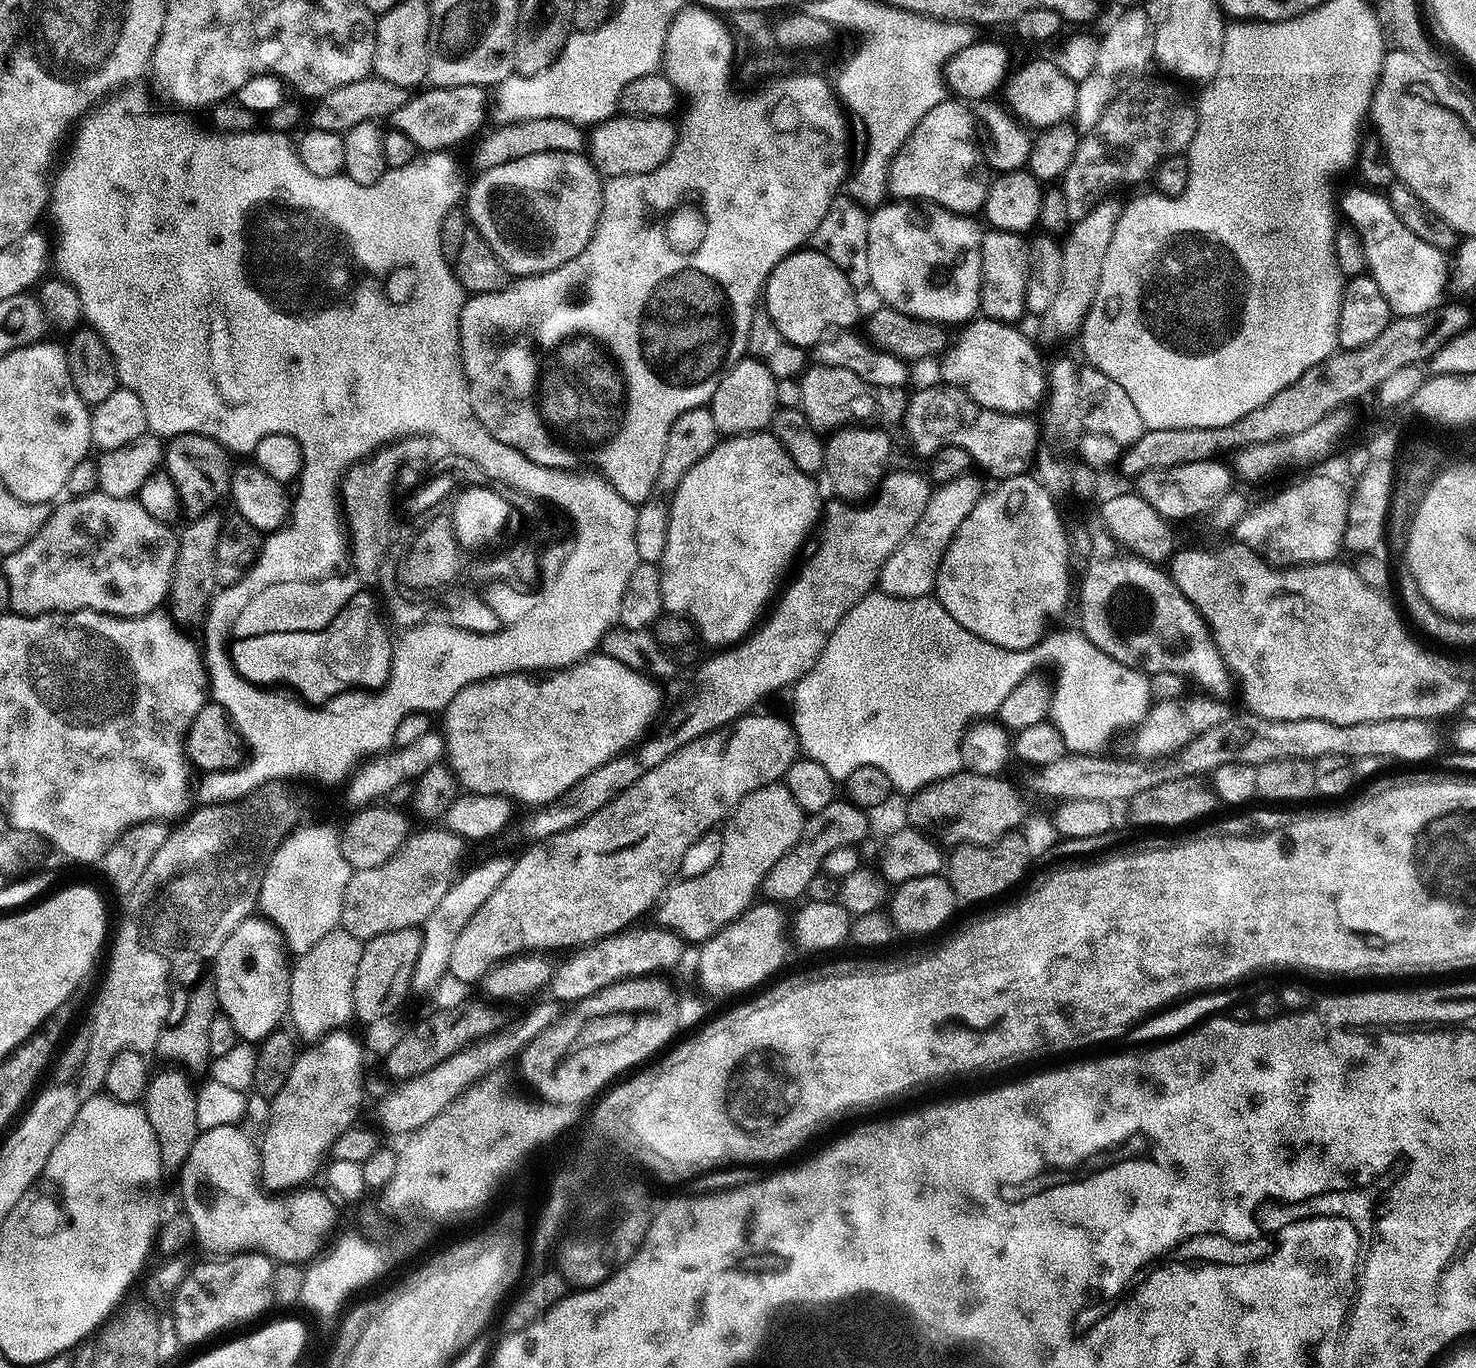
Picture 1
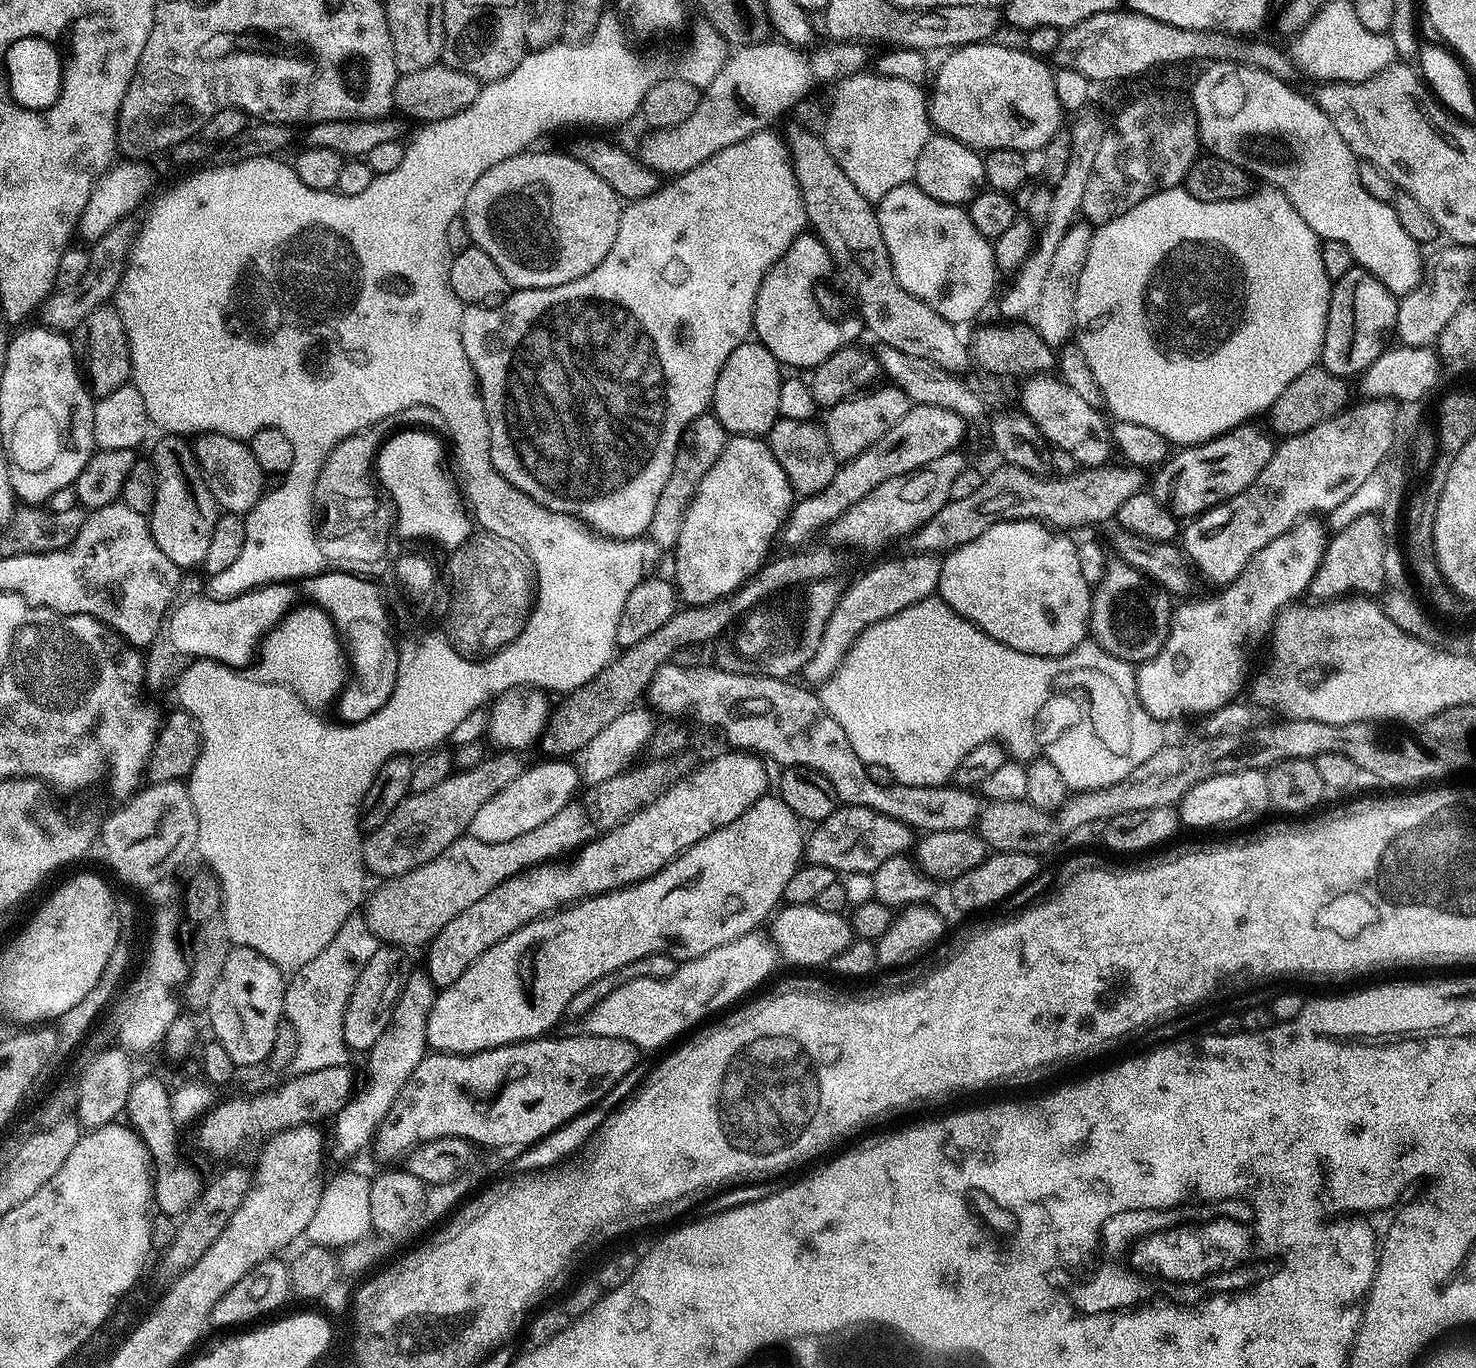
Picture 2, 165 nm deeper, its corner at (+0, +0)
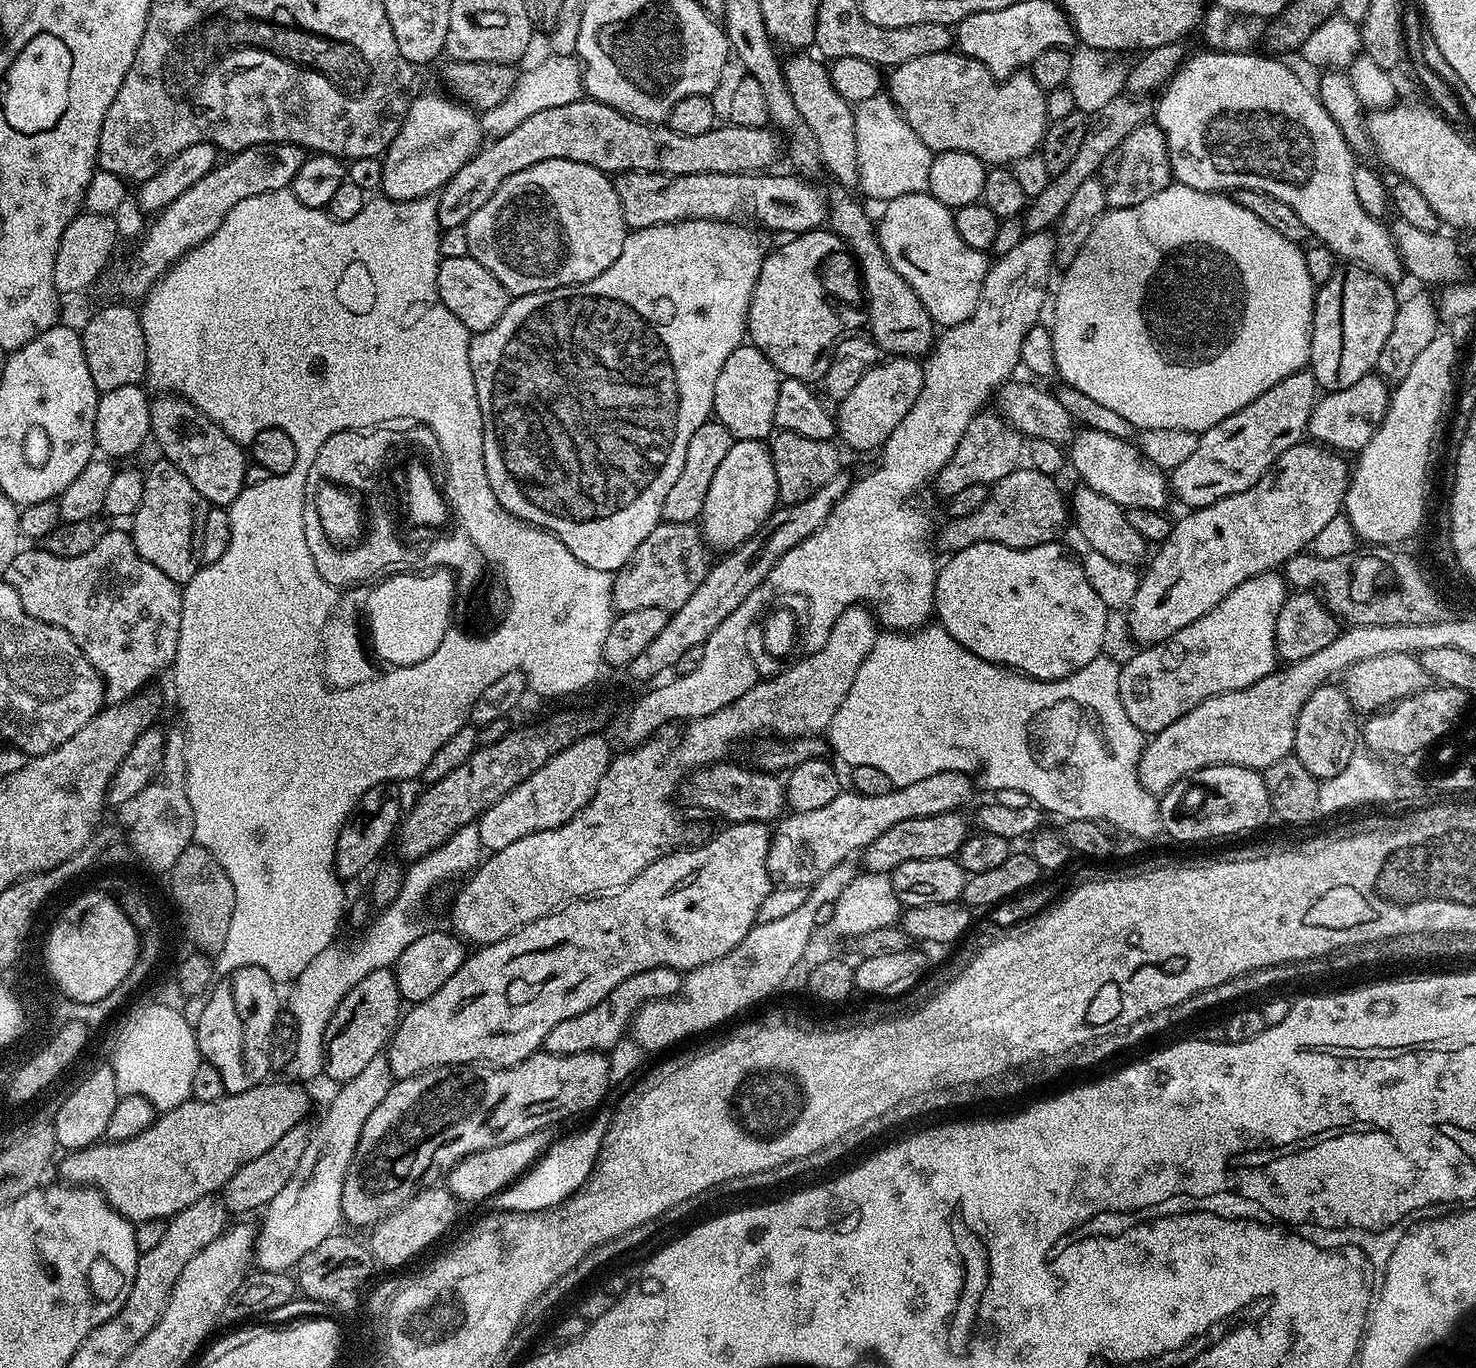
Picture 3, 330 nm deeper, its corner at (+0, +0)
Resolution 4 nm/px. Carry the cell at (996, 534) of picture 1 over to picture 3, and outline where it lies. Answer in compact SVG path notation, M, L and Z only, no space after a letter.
M987 540L974 546L966 546L966 550L961 552L951 553L945 559L948 561L945 564L943 561L939 565L936 573L934 616L940 627L945 628L962 647L970 650L970 654L978 654L978 658L982 658L986 662L1001 664L1003 668L1013 669L1021 672L1023 676L1029 676L1035 680L1061 680L1078 670L1082 670L1082 666L1094 662L1094 658L1105 651L1104 639L1108 636L1110 609L1104 605L1102 598L1098 598L1094 586L1090 586L1090 582L1084 573L1083 563L1077 557L1075 560L1074 557L1067 556L1058 545L1059 543L1053 542L1051 544L1039 544L1033 548L1011 548Z

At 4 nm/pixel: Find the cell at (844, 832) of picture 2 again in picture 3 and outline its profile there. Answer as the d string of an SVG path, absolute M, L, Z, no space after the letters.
M960 812L934 814L926 818L910 818L906 822L898 822L898 826L890 826L890 830L882 830L878 838L862 849L863 867L869 872L891 874L902 862L918 862L922 858L955 857L970 835L970 828L963 820Z

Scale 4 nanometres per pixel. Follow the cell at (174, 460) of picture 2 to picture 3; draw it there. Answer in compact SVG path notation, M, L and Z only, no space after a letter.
M157 459L157 464L152 469L144 472L144 489L142 490L142 502L138 506L136 515L131 517L130 535L132 544L138 550L138 554L162 570L166 578L170 578L174 583L181 586L194 578L194 574L201 568L200 547L202 546L202 526L204 525L204 514L206 511L206 501L204 497L190 486L190 478L178 470L168 460Z

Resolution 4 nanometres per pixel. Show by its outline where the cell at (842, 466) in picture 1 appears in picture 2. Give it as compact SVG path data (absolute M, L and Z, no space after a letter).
M877 387L875 390L857 394L850 400L838 402L823 413L822 427L830 442L830 450L834 450L836 461L847 462L858 458L862 450L874 446L874 442L878 442L878 438L882 438L886 430L898 426L898 422L902 422L902 418L906 418L908 411L913 408L912 401L906 398L906 394L900 388L887 387Z

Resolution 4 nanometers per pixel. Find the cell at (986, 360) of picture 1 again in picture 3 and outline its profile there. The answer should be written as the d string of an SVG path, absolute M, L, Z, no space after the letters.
M1085 427L1077 431L1070 440L1070 468L1081 476L1083 487L1093 488L1098 494L1118 502L1125 510L1145 508L1159 512L1167 509L1170 501L1170 480L1165 469L1154 466L1140 453L1139 447L1127 439Z

